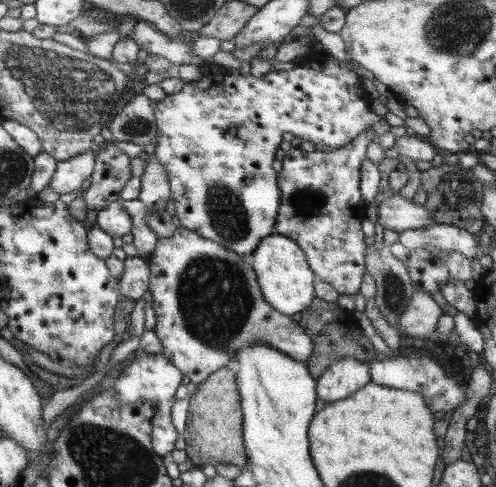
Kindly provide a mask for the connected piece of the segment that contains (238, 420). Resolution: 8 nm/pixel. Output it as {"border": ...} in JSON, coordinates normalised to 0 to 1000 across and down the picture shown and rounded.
{"border":[[[454,752],[438,758],[433,766],[419,768],[419,774],[403,784],[391,801],[391,809],[379,817],[379,844],[375,881],[371,883],[373,932],[393,961],[411,953],[454,951],[492,959],[498,949],[490,906],[490,842],[484,832],[484,809],[476,784],[476,766],[470,752]]]}

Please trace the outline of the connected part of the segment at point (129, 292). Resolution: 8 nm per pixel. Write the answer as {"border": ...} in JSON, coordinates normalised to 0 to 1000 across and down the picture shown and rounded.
{"border":[[[254,528],[246,538],[248,556],[240,571],[242,602],[254,614],[266,616],[270,626],[298,591],[300,550],[294,530]]]}

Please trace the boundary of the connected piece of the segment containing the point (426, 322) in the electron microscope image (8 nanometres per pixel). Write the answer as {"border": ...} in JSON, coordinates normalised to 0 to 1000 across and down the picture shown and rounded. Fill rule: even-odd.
{"border":[[[833,598],[817,637],[802,653],[802,674],[833,694],[861,694],[893,645],[881,622],[857,598]]]}

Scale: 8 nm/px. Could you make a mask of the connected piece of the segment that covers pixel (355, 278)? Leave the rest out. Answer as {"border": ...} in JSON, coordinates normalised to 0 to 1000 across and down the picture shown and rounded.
{"border":[[[740,265],[698,300],[669,312],[611,312],[603,302],[587,302],[575,312],[567,351],[560,353],[558,378],[565,386],[567,421],[556,439],[554,476],[591,491],[605,513],[613,517],[615,532],[631,563],[651,579],[663,581],[685,604],[716,604],[726,593],[736,554],[736,485],[728,480],[728,452],[736,439],[738,423],[724,402],[726,343],[738,320],[738,302],[752,290],[752,269]]]}

